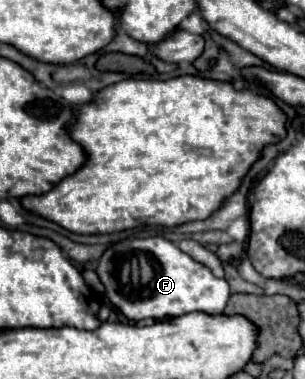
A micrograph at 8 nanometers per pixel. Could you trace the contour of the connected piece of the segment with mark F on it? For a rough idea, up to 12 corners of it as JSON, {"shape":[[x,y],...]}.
{"shape":[[162,236],[108,246],[96,274],[128,320],[222,314],[230,286]]}

